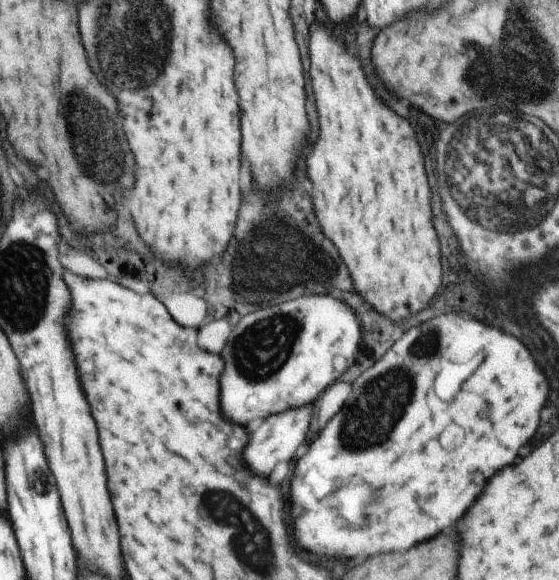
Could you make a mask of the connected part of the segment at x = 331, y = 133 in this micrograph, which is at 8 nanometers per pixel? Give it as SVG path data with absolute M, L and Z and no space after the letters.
M312 26L310 28L310 56L312 56L312 70L310 70L310 76L312 76L312 82L314 82L314 94L316 94L316 108L318 108L318 114L320 114L320 138L318 142L314 144L310 156L308 156L308 176L314 184L314 194L316 194L316 200L314 200L314 208L316 208L316 216L322 224L322 230L326 234L328 240L332 240L332 244L336 246L336 250L340 252L344 264L348 266L350 270L350 276L352 276L352 282L354 282L354 288L356 292L378 312L384 312L382 316L398 322L398 320L404 320L404 318L410 318L412 314L410 312L420 312L424 308L428 308L428 304L432 302L432 298L438 294L440 286L442 286L442 266L440 266L440 244L438 244L438 236L434 232L434 226L432 226L432 214L430 214L430 186L428 186L428 180L426 180L426 172L424 172L424 158L422 158L422 152L420 152L420 146L416 142L416 134L412 130L412 126L400 118L398 114L394 114L388 106L384 106L372 86L368 84L364 72L360 70L360 62L356 56L350 56L342 44L338 44L336 38L328 36L320 26Z

